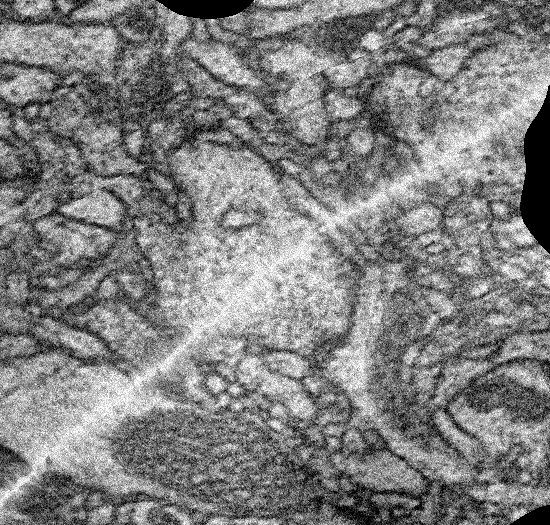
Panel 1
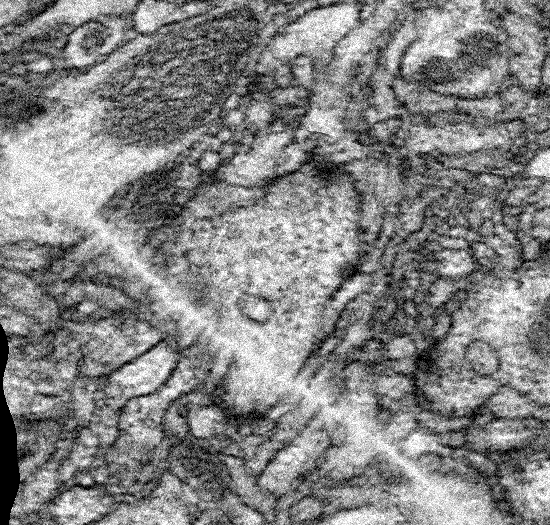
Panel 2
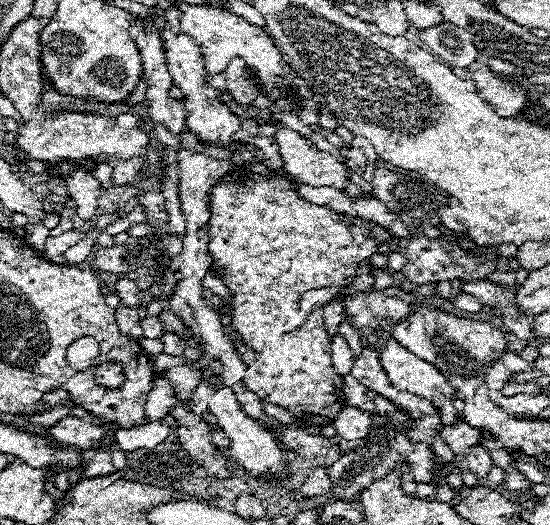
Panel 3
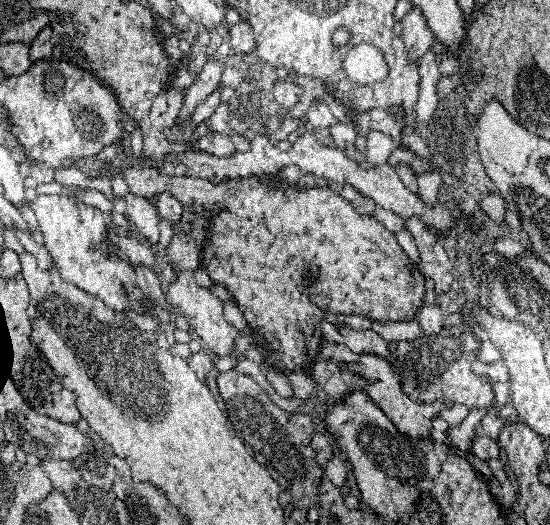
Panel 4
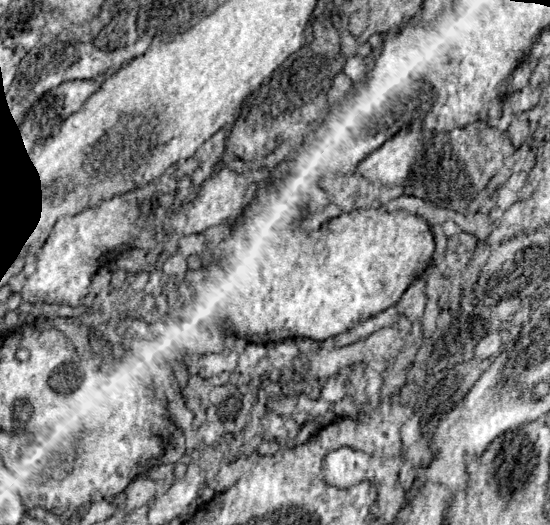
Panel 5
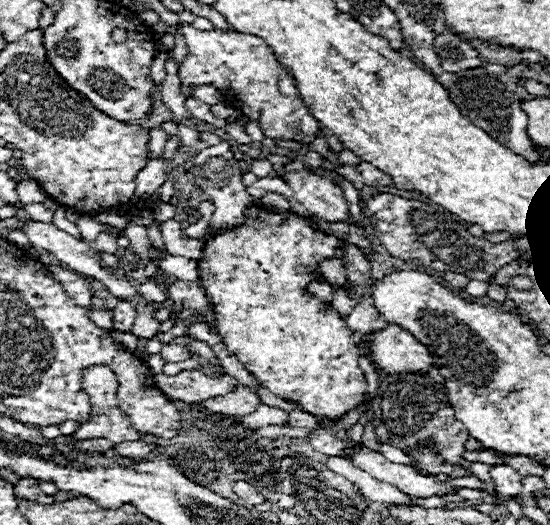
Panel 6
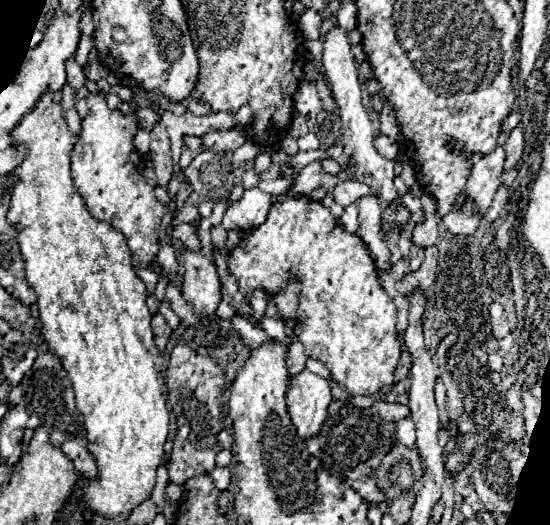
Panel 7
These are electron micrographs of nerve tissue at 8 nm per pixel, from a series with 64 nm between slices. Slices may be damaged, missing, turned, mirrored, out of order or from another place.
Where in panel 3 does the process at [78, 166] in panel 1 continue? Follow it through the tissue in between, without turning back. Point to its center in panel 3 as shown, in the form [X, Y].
[458, 437]

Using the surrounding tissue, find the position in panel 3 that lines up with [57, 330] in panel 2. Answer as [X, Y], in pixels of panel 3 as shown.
[502, 330]

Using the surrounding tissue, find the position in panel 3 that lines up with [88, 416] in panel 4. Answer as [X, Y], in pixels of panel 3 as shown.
[404, 42]

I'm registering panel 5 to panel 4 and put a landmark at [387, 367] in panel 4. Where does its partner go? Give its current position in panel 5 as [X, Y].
[408, 169]

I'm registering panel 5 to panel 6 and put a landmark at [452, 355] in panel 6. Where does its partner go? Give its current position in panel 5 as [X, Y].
[400, 116]

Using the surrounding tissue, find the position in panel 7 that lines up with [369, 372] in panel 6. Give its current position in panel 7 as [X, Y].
[342, 391]

